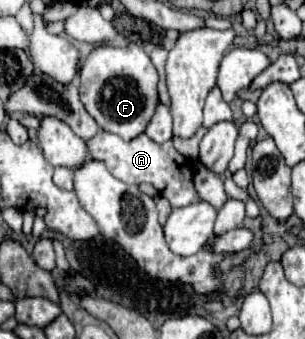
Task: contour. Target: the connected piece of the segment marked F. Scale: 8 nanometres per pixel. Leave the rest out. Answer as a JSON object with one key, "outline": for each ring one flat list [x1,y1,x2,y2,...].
{"outline":[[129,42,125,46,101,44,91,50,79,72,79,94,83,106,99,124,101,130,119,134,123,140,133,140,149,126,159,104,157,70,141,44]]}

